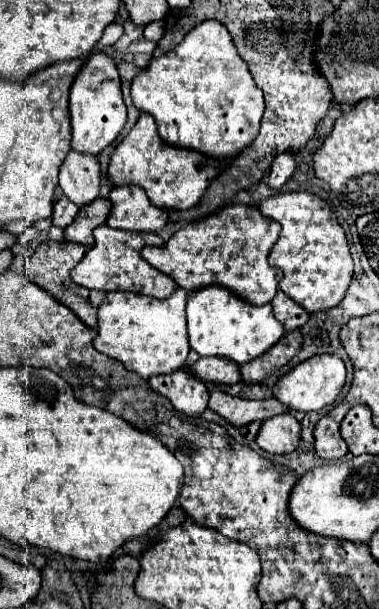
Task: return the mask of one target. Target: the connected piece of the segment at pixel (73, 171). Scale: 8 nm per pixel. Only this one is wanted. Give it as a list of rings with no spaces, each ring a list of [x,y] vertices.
[[[69,152],[59,170],[59,186],[63,194],[77,206],[91,204],[99,198],[99,158]]]

